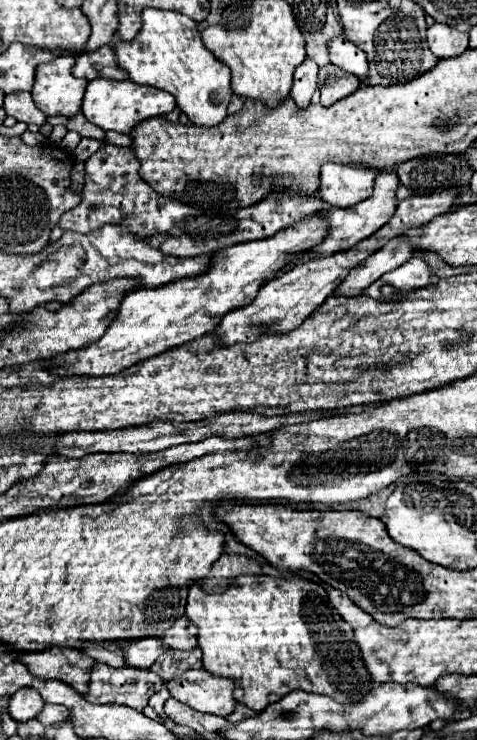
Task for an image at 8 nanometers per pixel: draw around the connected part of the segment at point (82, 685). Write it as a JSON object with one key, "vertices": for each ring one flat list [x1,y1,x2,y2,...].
{"vertices":[[53,647,45,653,23,653,21,661,29,665,33,675,45,679,61,679,79,693,87,693,89,673,93,665,97,665,95,659,87,655,83,657,83,653,69,647]]}

